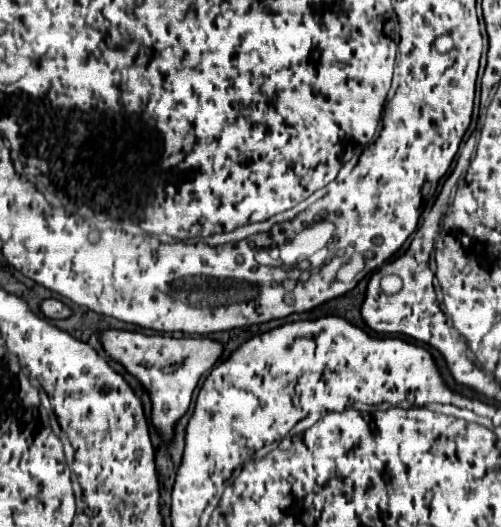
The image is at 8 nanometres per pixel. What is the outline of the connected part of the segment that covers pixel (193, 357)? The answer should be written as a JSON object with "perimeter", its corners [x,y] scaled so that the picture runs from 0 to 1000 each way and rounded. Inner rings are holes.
{"perimeter":[[[212,626],[204,638],[208,664],[236,683],[263,713],[271,713],[303,755],[303,805],[339,835],[347,805],[367,789],[379,770],[383,744],[407,706],[415,706],[443,672],[443,653],[415,641],[327,641],[287,638],[275,630]]]}

